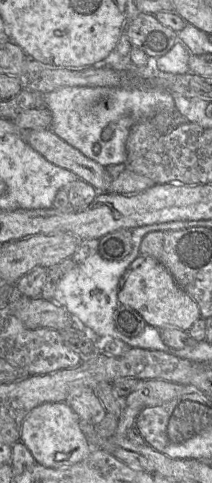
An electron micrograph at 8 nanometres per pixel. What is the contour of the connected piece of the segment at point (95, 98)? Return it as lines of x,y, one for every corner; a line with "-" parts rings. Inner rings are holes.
70,86
43,94
43,106
52,113
50,130
88,158
104,166
114,179
124,172
127,162
126,141
131,128
160,111
175,111
172,94
163,88
129,86
121,88
-
115,124
112,138
104,141
102,131

